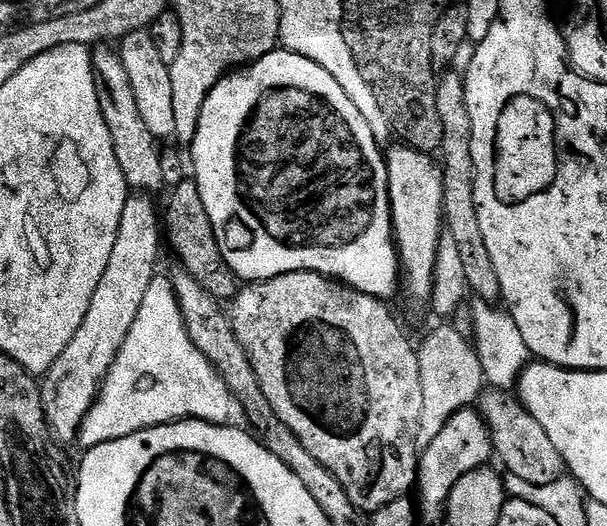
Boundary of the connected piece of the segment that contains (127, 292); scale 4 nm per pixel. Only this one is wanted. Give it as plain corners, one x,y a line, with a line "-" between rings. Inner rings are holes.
144,193
129,194
126,205
122,209
122,221
118,221
118,241
114,241
114,253
110,253
110,261
106,264
106,273
102,273
102,281
98,281
98,289
94,289
94,301
90,301
90,309
86,309
86,318
82,320
78,333
74,333
74,341
62,349
62,357
54,361
54,365
43,376
40,396
46,413
48,428
52,430
52,438
61,445
75,444
78,439
80,422
96,402
100,393
100,385
106,373
126,341
126,333
130,333
130,325
134,325
134,317
138,317
138,309
142,307
142,297
146,297
146,289
150,281
158,274
156,262
162,251
162,217
158,207
151,203

